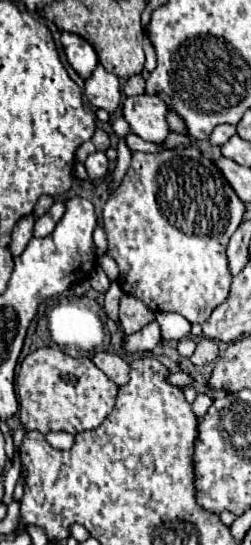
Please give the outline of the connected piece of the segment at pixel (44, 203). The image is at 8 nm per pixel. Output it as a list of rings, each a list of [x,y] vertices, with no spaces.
[[[43,195],[43,197],[37,201],[35,209],[33,209],[33,217],[39,219],[43,213],[47,213],[47,209],[49,209],[53,203],[55,203],[55,197],[51,197],[51,195]]]

